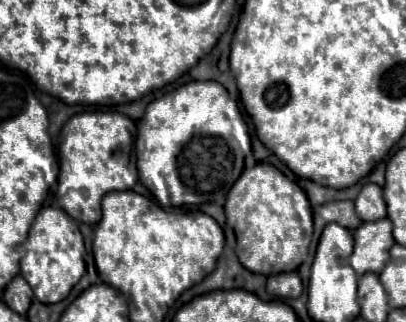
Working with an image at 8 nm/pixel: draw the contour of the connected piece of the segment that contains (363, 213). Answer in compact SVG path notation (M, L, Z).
M367 183L355 199L355 211L363 221L383 219L387 215L385 201L383 201L383 189L375 183Z

